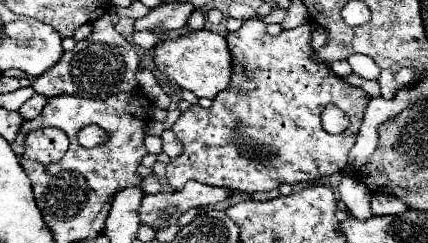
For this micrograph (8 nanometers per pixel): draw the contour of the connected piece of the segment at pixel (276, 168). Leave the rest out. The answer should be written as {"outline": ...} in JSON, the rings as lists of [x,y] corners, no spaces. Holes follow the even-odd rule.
{"outline":[[[249,19],[241,29],[227,33],[225,39],[233,53],[233,75],[229,89],[217,93],[209,109],[193,105],[173,123],[173,133],[183,141],[183,155],[171,159],[167,167],[167,181],[175,191],[181,191],[183,185],[193,179],[205,185],[227,187],[251,195],[255,191],[277,189],[283,183],[297,185],[345,171],[347,155],[361,127],[369,95],[363,89],[347,85],[325,63],[311,61],[311,27],[307,23],[295,31],[283,31],[277,37],[271,37],[265,29],[267,25],[263,21]],[[329,103],[343,109],[351,119],[349,129],[341,135],[329,135],[321,127],[321,113]]]}

